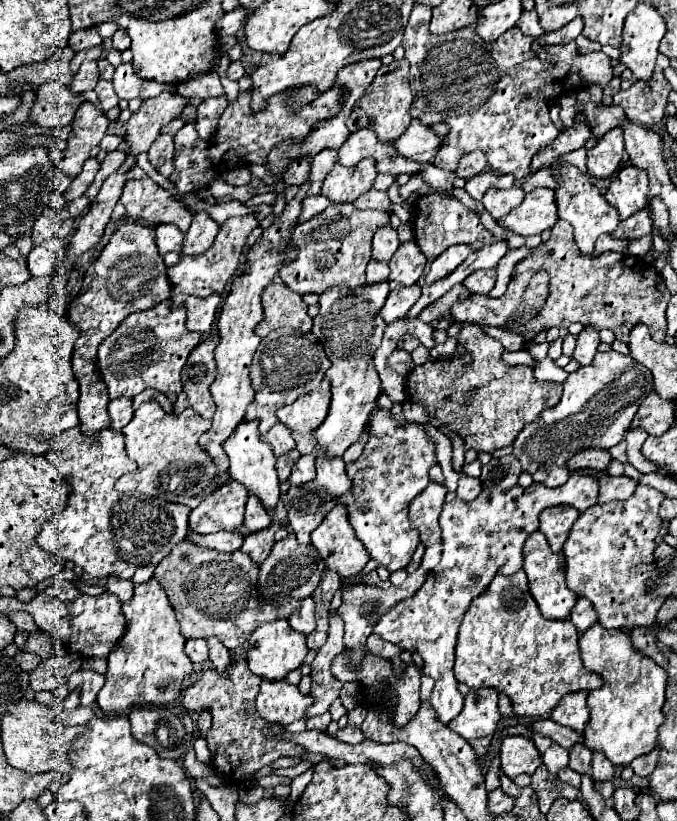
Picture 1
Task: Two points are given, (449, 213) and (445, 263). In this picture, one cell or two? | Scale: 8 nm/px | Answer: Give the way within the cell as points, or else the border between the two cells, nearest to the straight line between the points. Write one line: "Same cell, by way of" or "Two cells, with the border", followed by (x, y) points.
Two cells, with the border (431, 263), (450, 246), (455, 246), (456, 244), (467, 244), (471, 251)

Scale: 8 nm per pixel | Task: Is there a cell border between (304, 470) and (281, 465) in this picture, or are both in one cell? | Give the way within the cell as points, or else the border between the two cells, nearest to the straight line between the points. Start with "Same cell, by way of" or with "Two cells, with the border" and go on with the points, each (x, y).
Two cells, with the border (288, 480), (292, 468), (296, 465), (296, 462), (300, 459), (301, 455)

